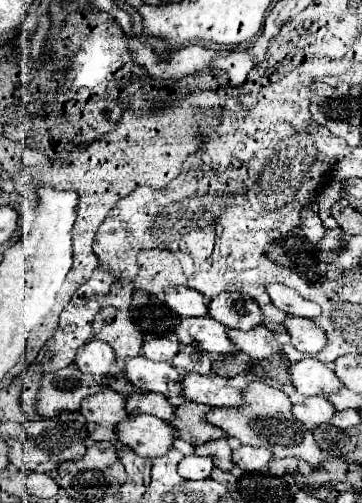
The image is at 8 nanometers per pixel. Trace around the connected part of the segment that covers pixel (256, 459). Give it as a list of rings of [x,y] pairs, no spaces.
[[[237,447],[233,451],[233,461],[239,465],[243,471],[261,471],[269,465],[273,459],[273,453],[269,449],[257,449],[257,447]]]

